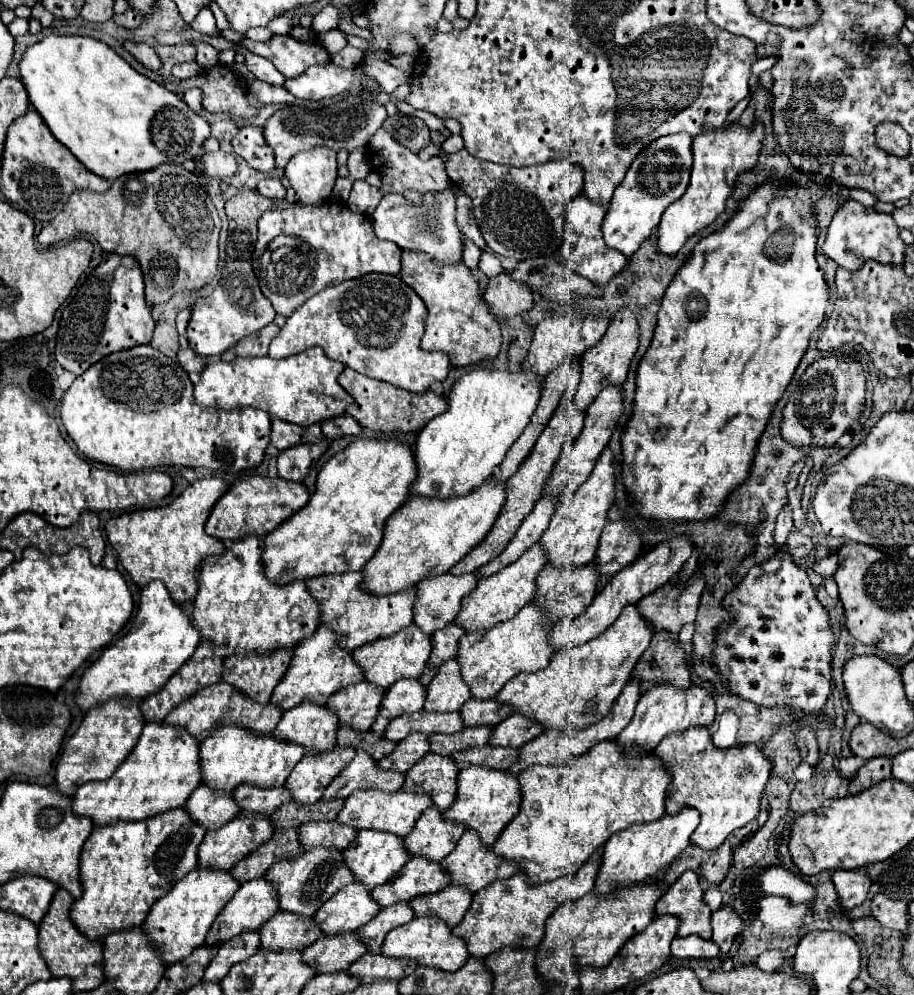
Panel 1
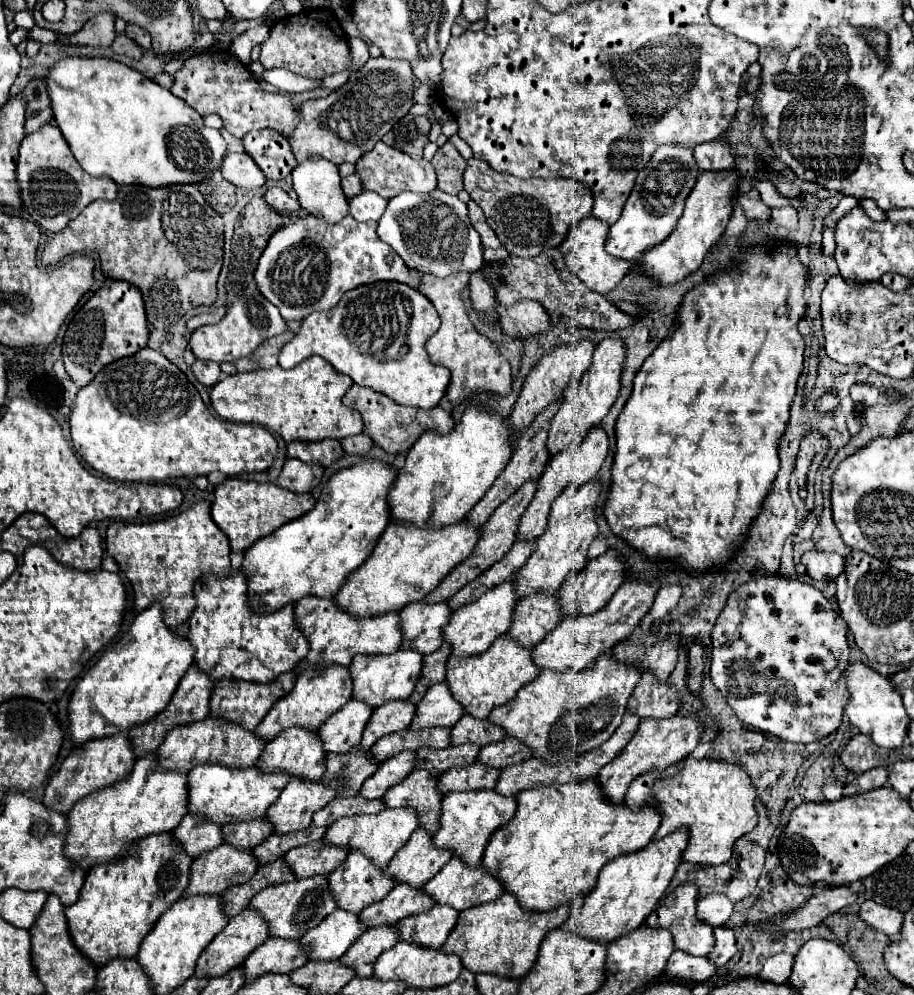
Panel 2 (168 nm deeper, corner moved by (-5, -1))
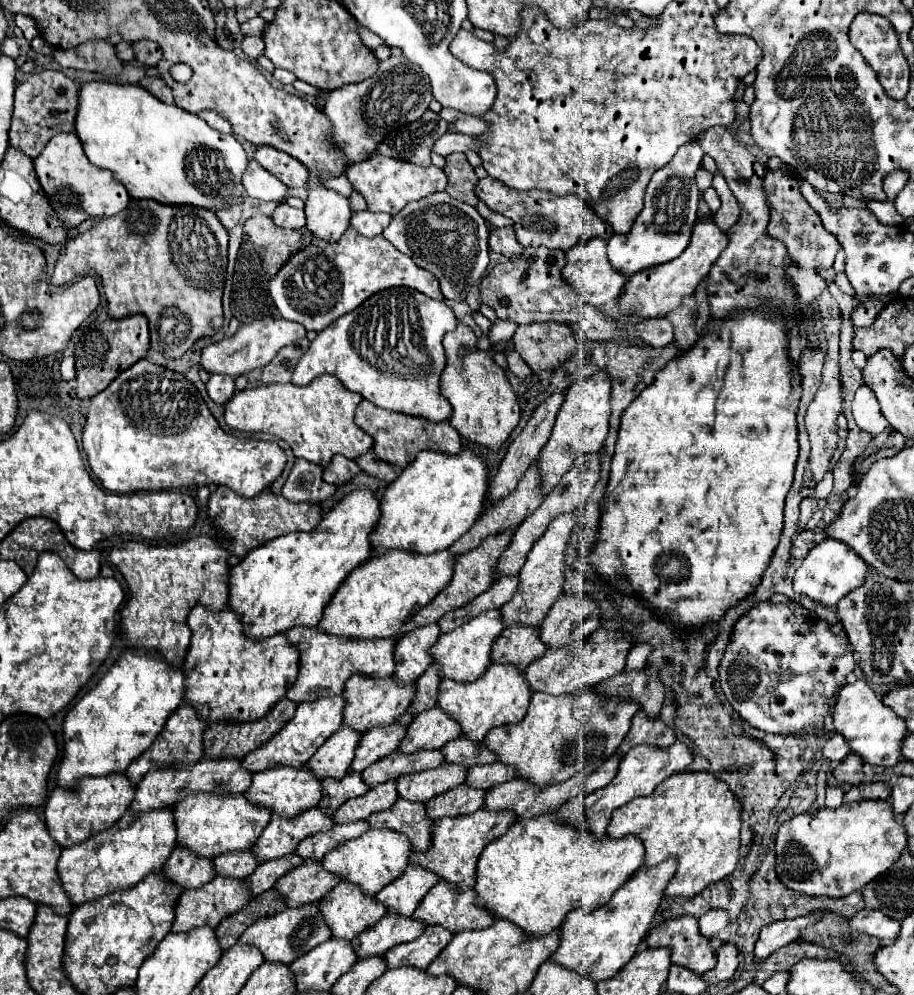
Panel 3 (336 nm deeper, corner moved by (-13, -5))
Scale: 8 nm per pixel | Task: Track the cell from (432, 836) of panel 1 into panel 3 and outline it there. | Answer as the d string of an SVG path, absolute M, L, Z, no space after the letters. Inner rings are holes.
M409 864L407 870L403 872L401 878L397 878L395 882L387 884L387 888L383 888L375 900L385 904L387 912L391 914L399 914L399 916L411 916L417 908L417 904L423 900L423 896L427 894L429 888L433 888L439 882L439 876Z

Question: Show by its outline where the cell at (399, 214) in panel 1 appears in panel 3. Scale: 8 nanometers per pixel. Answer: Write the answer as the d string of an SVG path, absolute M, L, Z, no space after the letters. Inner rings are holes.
M435 192L423 200L409 202L397 216L391 218L391 224L385 228L383 236L403 254L407 254L417 266L433 272L433 276L441 284L441 292L447 300L463 302L467 298L467 292L475 280L479 280L489 264L489 228L487 222L477 214L473 206L467 206L459 200L453 200L447 192Z

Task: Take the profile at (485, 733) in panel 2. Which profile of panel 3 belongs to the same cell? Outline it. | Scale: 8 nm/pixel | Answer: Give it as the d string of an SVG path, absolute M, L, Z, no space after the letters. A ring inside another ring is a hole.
M459 736L457 740L451 740L445 748L441 748L445 754L445 762L459 764L465 768L471 768L475 764L491 764L497 760L497 756L485 748L483 742L471 742L465 736Z

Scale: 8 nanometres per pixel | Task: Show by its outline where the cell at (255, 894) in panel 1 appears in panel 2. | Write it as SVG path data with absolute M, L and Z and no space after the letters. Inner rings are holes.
M247 906L243 908L237 916L233 916L227 926L211 940L211 944L203 950L203 954L199 956L199 964L195 970L195 976L223 976L229 968L241 966L243 960L255 950L255 946L261 946L265 940L269 938L269 924L263 920L263 916L259 914L259 910Z

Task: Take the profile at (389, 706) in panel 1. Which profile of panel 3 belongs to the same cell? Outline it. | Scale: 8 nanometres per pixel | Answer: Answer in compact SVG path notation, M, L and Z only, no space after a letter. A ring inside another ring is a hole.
M389 724L389 726L379 726L361 736L359 746L355 748L355 758L351 762L349 772L363 772L369 764L375 760L385 758L387 754L395 752L399 742L403 740L407 728L399 724Z

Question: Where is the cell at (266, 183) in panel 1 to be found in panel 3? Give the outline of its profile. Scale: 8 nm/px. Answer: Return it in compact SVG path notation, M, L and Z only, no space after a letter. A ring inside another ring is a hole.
M281 202L273 214L273 222L279 228L289 228L289 230L299 230L305 226L305 212L291 208L287 202Z

